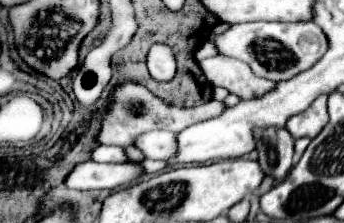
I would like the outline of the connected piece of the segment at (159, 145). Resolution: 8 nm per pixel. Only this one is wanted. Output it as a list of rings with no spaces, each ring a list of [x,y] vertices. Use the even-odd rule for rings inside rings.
[[[147,131],[135,139],[135,147],[147,159],[163,159],[173,151],[173,133],[169,131]]]

